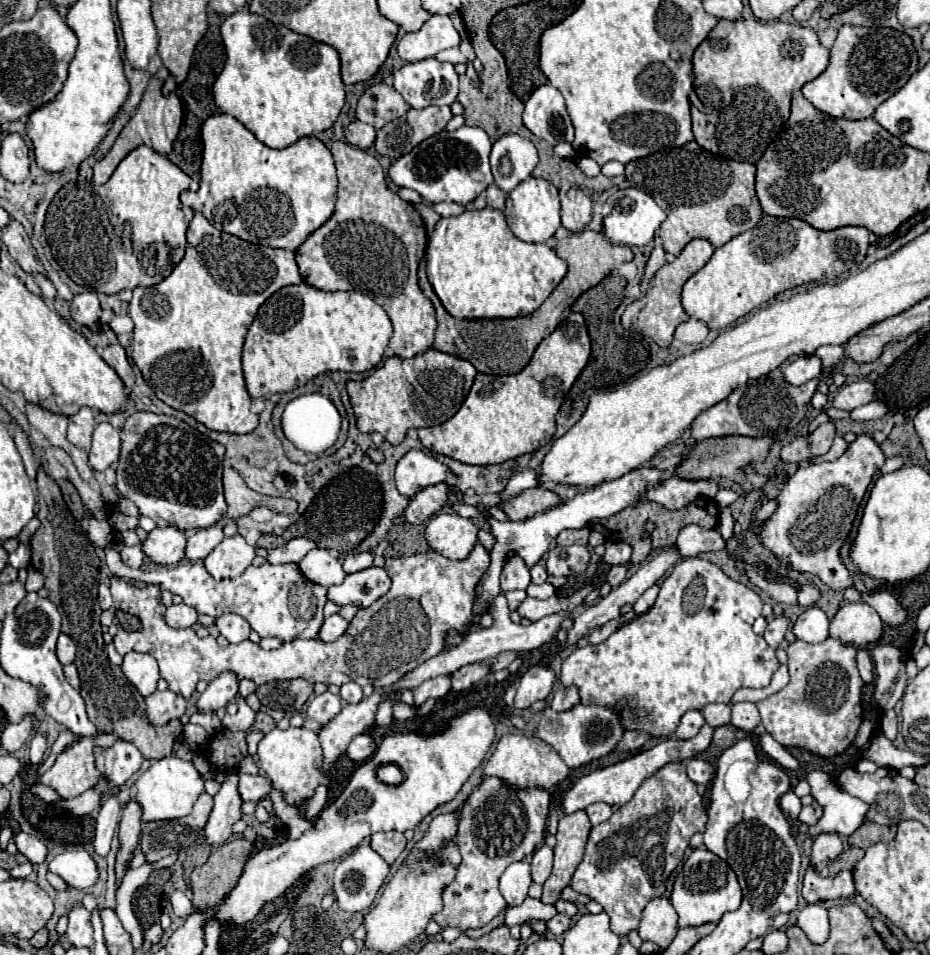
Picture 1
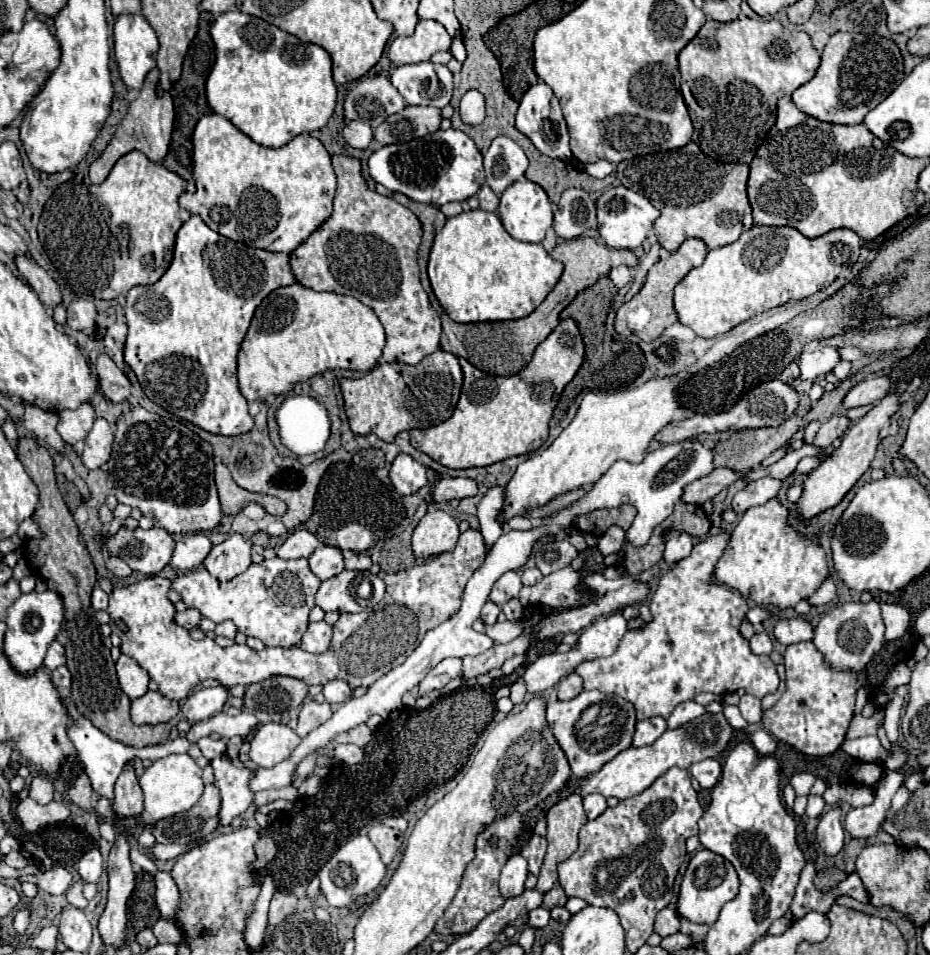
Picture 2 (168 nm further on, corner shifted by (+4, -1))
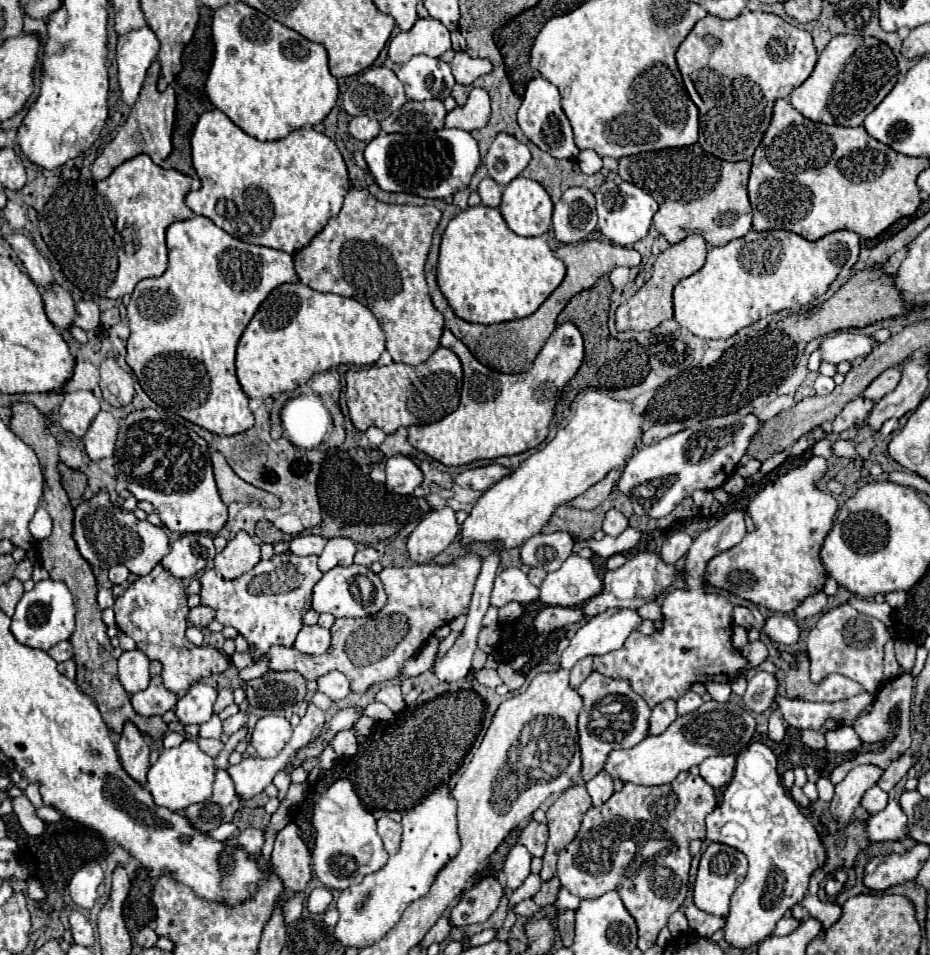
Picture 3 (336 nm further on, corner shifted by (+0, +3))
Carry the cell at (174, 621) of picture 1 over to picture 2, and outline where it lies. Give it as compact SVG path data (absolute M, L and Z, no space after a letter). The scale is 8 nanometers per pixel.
M185 609L181 613L175 615L175 623L185 627L185 629L193 629L199 625L199 619L201 619L201 613L197 609Z

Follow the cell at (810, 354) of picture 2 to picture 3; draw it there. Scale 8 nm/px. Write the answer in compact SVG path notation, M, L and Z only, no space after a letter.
M839 331L835 337L827 337L821 345L823 359L829 363L853 361L857 357L865 357L871 353L875 345L873 335L861 335L857 331Z

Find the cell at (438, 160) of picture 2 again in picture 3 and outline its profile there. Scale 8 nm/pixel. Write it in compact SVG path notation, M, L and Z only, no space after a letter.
M447 127L429 133L379 133L367 143L363 157L371 177L383 191L403 191L433 199L445 199L465 189L481 163L477 141L471 133Z

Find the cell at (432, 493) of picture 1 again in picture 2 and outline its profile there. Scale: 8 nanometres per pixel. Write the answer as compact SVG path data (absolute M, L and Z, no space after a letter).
M443 477L439 483L433 487L431 501L433 503L443 503L451 499L463 499L463 497L473 497L477 493L477 485L473 479L463 479L463 477Z

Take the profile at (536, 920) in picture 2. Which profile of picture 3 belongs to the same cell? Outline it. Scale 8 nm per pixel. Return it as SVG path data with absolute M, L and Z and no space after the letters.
M525 899L525 901L521 901L519 905L515 905L513 911L519 913L519 915L525 915L525 917L533 917L533 915L539 911L539 905L535 905L533 899Z

